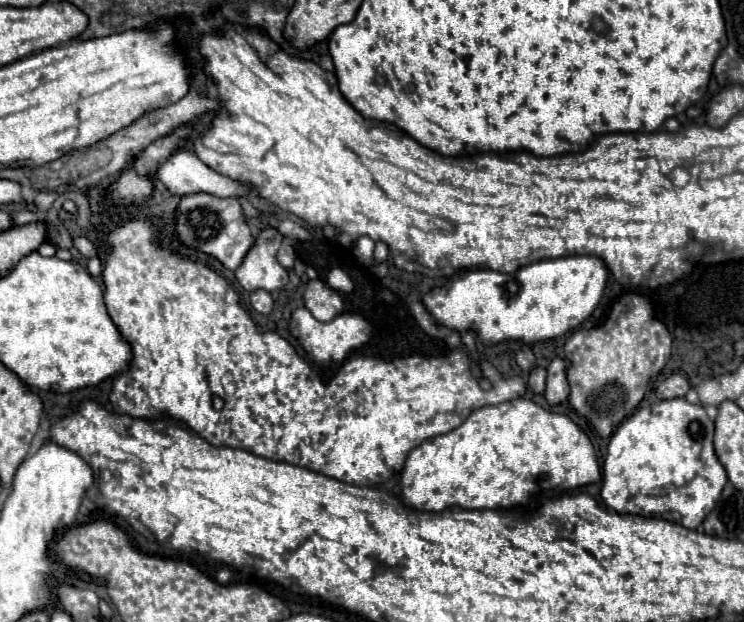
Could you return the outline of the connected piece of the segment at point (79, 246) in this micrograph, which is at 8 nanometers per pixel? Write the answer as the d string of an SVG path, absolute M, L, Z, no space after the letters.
M76 236L76 238L72 238L72 244L74 244L74 248L76 248L80 254L84 254L84 256L88 256L88 258L100 254L100 248L94 246L86 236Z

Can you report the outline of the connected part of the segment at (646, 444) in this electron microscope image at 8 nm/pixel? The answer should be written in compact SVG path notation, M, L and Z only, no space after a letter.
M686 398L662 400L634 410L612 434L608 454L604 458L604 482L602 498L616 512L630 512L642 516L658 516L668 522L678 522L690 530L696 530L706 514L716 506L724 484L728 482L726 470L714 454L712 446L714 422L708 418L704 406L692 404Z

